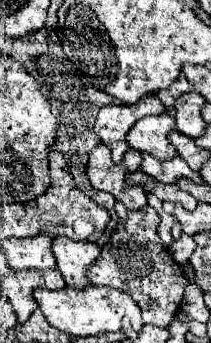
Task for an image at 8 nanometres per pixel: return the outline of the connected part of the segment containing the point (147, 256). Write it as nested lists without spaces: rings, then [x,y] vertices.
[[[116,202],[116,214],[118,224],[110,236],[110,240],[102,246],[100,256],[96,258],[94,266],[86,270],[86,278],[94,286],[110,286],[122,292],[128,292],[132,300],[142,308],[142,320],[154,326],[168,326],[182,302],[184,284],[188,284],[188,278],[184,276],[182,266],[178,266],[170,256],[162,240],[158,238],[156,226],[160,224],[158,212],[150,206],[144,206],[142,210],[124,210],[120,202]]]

